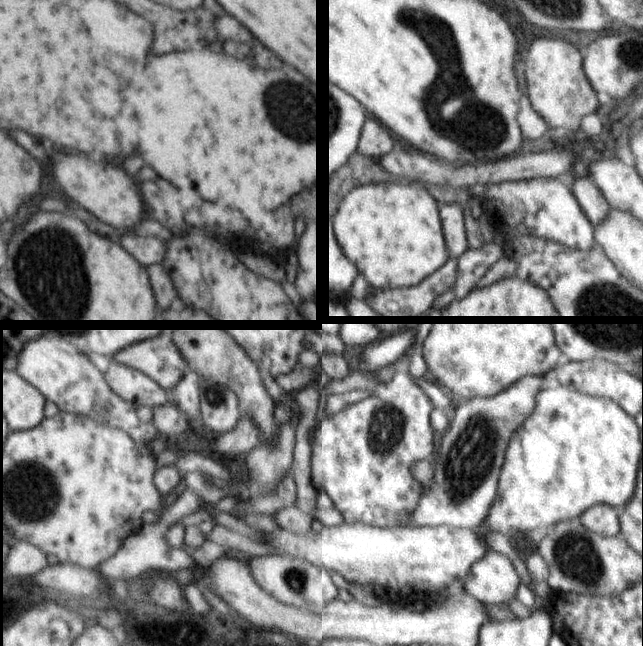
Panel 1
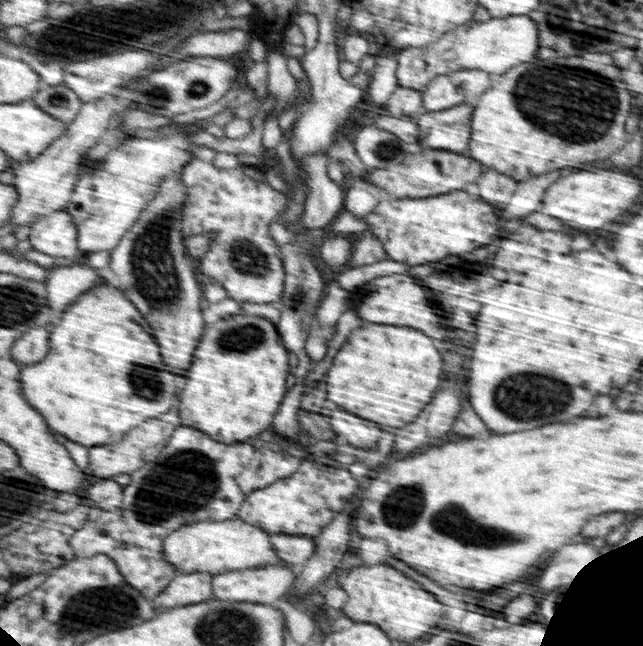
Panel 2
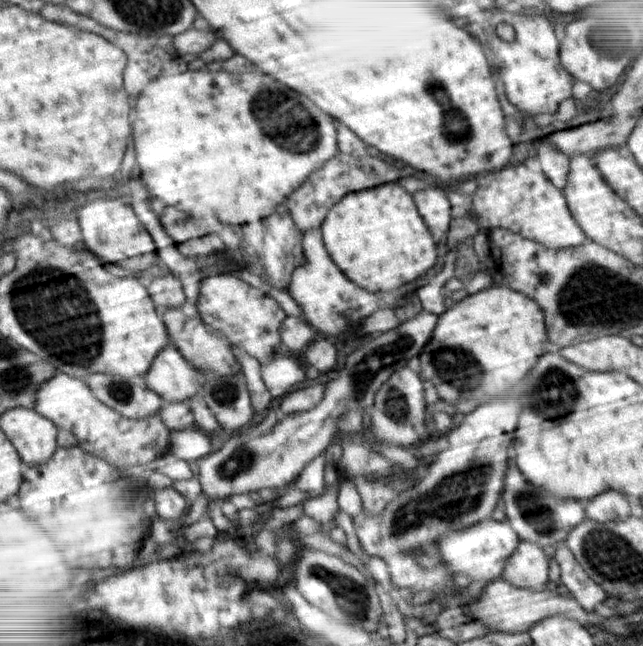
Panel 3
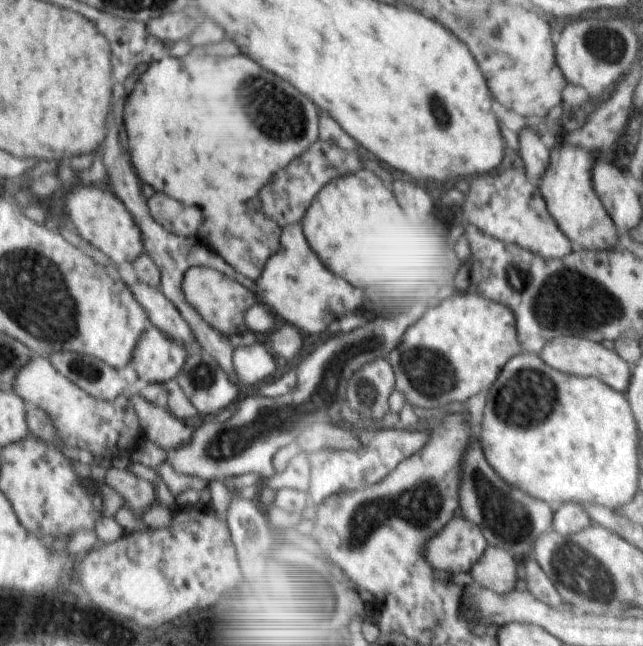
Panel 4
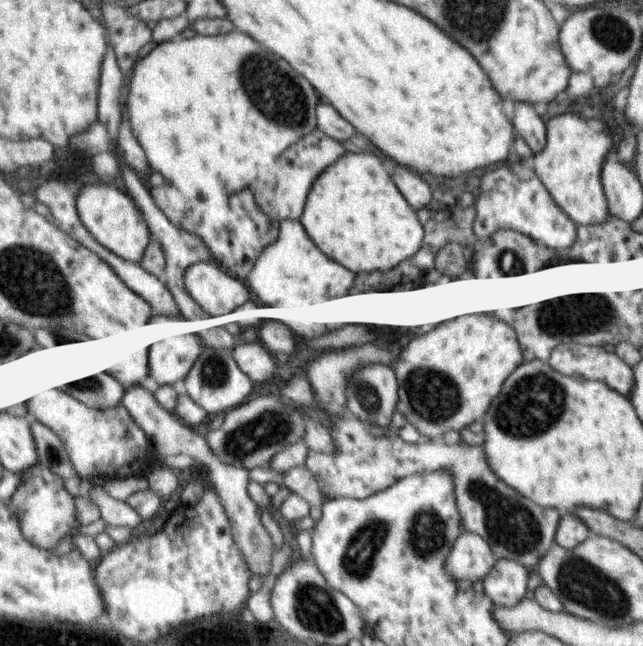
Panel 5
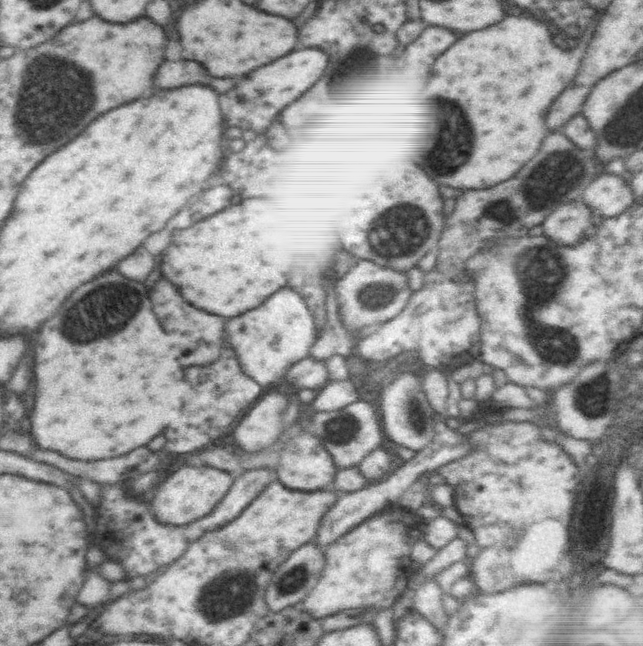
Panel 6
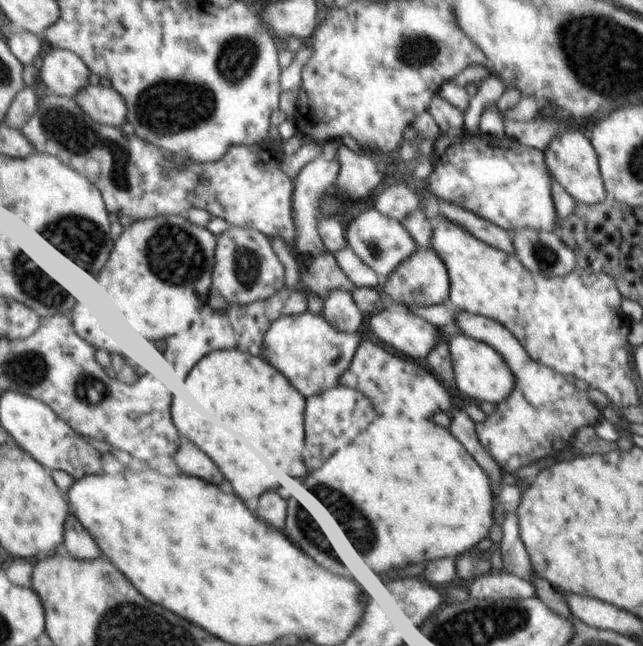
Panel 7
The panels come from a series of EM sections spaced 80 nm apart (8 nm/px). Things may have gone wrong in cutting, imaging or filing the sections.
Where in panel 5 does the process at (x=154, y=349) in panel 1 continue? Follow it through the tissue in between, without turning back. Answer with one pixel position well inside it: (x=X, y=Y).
(x=173, y=351)

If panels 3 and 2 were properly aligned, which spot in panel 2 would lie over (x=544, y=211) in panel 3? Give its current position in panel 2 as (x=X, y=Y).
(x=281, y=512)

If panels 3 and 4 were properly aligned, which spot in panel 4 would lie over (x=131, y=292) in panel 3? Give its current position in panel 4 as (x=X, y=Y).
(x=106, y=275)

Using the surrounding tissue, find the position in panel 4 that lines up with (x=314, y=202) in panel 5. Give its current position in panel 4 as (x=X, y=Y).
(x=316, y=210)

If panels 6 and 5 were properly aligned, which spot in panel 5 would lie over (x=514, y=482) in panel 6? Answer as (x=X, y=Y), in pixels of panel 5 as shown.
(x=213, y=555)

